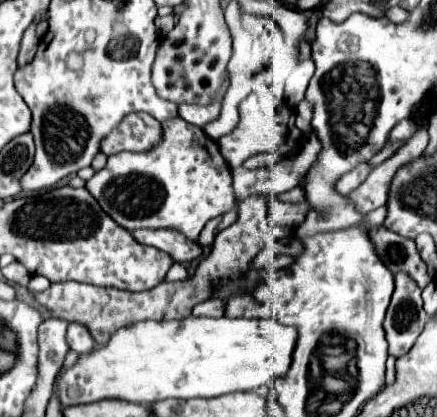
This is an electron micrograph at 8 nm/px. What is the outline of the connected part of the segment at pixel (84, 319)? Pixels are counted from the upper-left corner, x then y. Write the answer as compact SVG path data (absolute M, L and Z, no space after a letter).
M257 195L243 201L237 209L239 217L237 221L221 231L211 247L211 252L195 269L193 279L185 279L179 283L161 283L153 289L131 293L121 289L109 289L109 287L95 287L79 281L65 281L65 283L51 283L49 289L41 293L31 293L31 297L43 305L51 317L65 319L67 323L81 323L91 333L97 347L109 339L117 327L123 327L125 323L137 323L141 319L155 319L155 321L169 321L169 319L185 319L191 315L193 307L201 301L207 301L215 293L215 285L223 279L237 279L243 273L249 271L251 261L257 257L257 253L263 248L265 241L261 240L262 223L266 222L267 201L269 197Z

